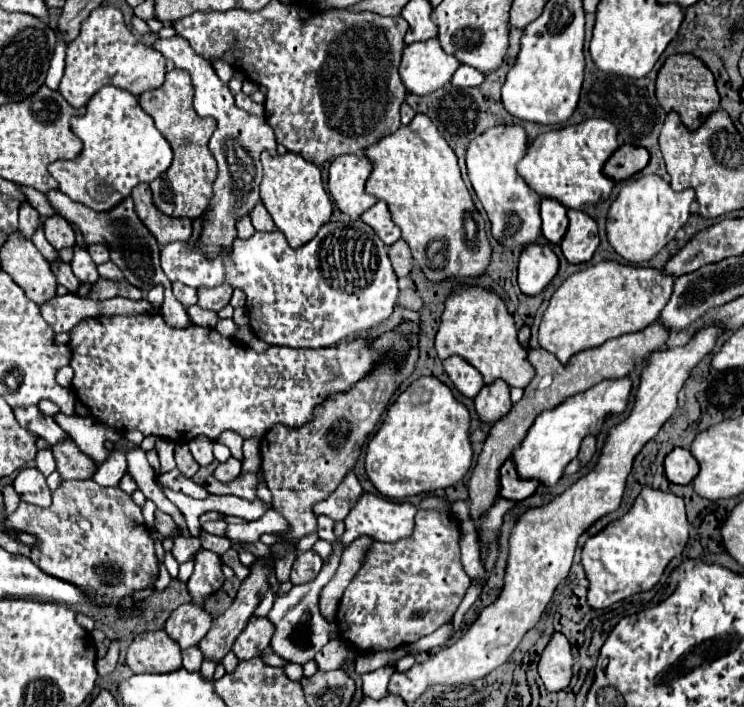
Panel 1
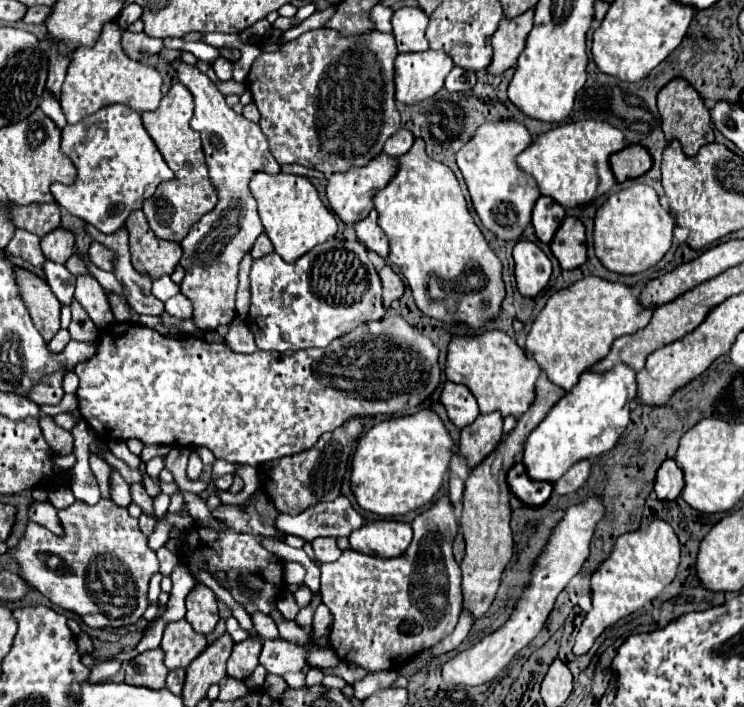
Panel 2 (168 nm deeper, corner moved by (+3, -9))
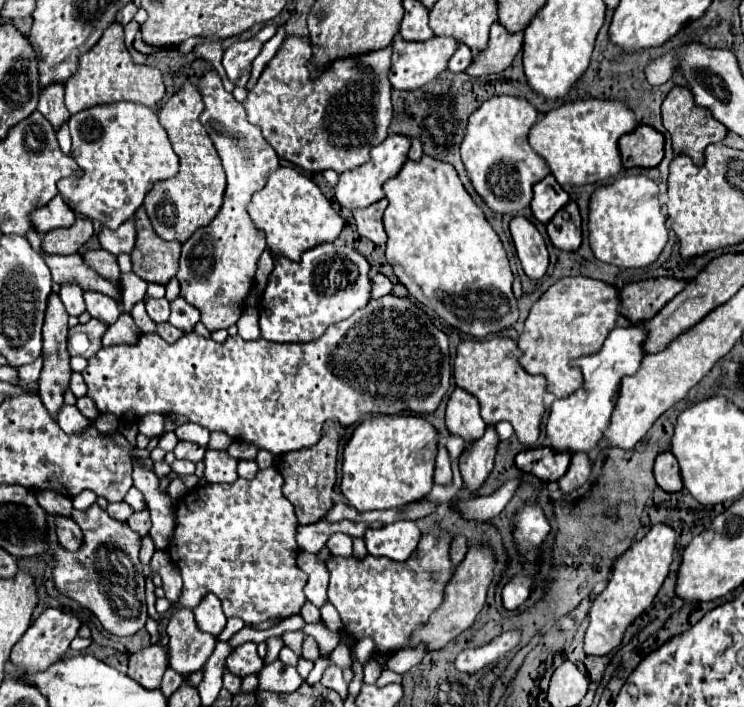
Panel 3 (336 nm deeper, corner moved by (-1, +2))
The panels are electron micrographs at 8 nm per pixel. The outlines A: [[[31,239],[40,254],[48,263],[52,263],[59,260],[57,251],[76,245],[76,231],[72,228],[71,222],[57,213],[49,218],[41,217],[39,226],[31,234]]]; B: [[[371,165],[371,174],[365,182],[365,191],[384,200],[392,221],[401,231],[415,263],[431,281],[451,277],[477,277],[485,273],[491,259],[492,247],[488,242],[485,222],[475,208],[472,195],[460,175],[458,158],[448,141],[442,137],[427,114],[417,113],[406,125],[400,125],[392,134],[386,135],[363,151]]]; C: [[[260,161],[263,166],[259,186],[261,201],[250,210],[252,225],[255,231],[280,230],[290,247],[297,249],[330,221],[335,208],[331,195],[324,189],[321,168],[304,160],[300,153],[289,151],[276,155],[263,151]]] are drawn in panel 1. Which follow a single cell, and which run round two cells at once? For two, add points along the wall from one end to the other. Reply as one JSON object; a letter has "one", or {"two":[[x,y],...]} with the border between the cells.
{"A":{"two":[[43,219],[42,225],[45,238],[56,251]]},"B":"one","C":{"two":[[261,201],[269,215],[277,228]]}}

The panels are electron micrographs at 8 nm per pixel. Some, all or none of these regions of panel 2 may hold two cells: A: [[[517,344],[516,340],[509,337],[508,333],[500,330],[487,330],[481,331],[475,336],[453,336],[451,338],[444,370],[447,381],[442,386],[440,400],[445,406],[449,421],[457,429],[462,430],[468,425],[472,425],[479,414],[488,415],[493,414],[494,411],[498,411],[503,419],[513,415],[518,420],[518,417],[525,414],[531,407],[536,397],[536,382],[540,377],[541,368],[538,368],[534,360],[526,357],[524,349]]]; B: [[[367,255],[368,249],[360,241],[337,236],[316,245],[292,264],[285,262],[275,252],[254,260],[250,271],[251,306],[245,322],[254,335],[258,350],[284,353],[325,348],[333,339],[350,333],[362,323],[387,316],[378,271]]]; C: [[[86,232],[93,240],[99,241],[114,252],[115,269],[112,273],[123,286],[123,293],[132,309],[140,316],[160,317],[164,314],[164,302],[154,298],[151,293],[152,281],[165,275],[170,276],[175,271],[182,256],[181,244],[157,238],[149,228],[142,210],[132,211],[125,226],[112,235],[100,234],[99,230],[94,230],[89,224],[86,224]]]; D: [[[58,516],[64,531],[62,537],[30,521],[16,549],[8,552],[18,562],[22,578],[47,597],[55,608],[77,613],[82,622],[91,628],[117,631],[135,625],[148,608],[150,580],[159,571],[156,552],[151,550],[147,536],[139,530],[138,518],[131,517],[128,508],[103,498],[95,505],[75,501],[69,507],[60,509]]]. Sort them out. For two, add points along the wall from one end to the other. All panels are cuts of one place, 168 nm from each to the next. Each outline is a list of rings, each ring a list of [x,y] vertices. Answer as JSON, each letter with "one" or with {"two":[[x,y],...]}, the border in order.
{"A":{"two":[[447,380],[463,385],[473,396],[480,413]]},"B":"one","C":{"two":[[125,226],[131,264],[138,272],[146,274],[152,280]]},"D":"one"}

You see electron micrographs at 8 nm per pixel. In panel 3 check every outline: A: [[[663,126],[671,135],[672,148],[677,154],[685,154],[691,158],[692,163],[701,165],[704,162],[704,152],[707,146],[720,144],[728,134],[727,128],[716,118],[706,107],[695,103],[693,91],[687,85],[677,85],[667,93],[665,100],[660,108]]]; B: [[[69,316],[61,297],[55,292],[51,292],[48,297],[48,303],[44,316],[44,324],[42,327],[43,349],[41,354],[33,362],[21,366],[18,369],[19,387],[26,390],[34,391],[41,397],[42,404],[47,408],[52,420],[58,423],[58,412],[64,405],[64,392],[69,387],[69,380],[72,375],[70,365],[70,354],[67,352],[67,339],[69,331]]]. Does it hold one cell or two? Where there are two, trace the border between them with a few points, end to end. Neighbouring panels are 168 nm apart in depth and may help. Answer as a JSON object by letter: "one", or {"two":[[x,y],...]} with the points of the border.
{"A":"one","B":{"two":[[41,353],[43,363],[37,381],[37,393]]}}

